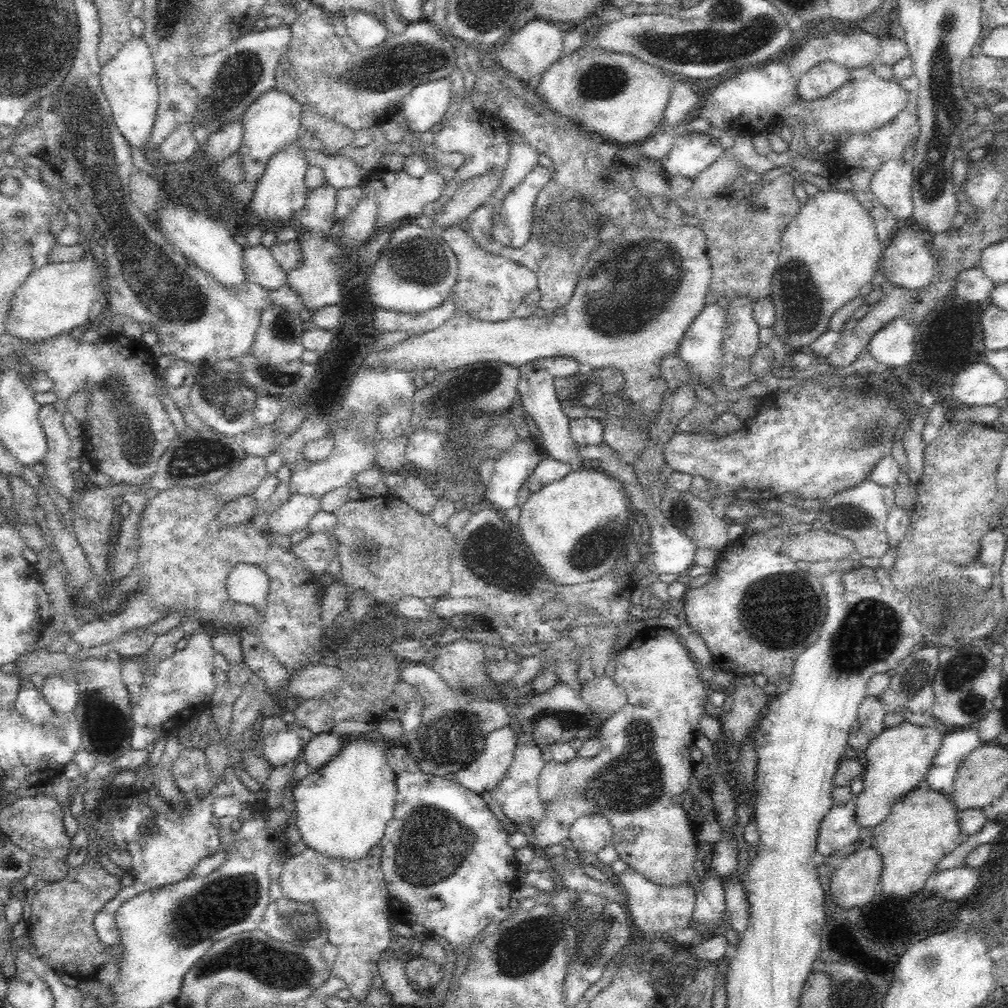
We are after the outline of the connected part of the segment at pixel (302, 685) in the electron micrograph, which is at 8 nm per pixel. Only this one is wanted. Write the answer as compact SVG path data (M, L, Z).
M316 660L288 678L288 696L292 698L320 698L324 692L330 692L342 682L342 672L334 666L316 664Z

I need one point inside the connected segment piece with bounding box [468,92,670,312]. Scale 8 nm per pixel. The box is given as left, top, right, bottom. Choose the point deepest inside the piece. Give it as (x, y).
(586, 202)

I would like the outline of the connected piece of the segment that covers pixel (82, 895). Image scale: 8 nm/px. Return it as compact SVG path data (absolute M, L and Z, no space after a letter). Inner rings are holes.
M86 860L82 866L70 868L66 878L56 884L46 884L32 900L32 918L28 920L30 950L58 974L68 974L76 980L96 978L108 962L118 962L124 954L122 946L104 944L94 928L96 914L106 910L122 892L124 882L106 872L98 862Z

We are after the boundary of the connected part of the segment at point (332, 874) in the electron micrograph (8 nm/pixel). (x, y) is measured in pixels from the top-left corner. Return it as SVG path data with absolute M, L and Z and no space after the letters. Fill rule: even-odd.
M306 848L304 852L286 858L280 874L284 896L314 906L314 910L326 920L328 940L338 948L332 976L342 978L348 990L352 990L352 996L362 1004L374 990L374 976L380 974L380 954L390 952L396 940L396 934L392 932L396 922L390 914L392 900L380 862L382 860L370 854L360 860L334 860Z

